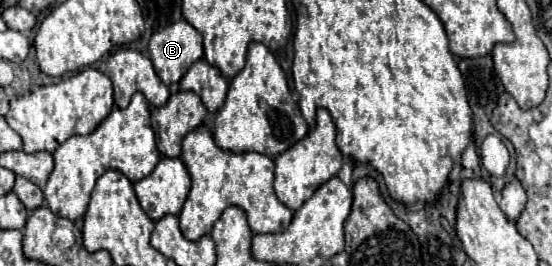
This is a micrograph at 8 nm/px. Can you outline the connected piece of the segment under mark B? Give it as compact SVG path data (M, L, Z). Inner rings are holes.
M185 20L175 22L175 24L171 24L171 26L163 28L161 32L155 32L151 36L151 40L149 40L149 58L155 66L157 76L163 80L163 84L165 86L175 86L185 76L185 72L191 68L191 64L195 64L197 60L203 58L203 38Z

